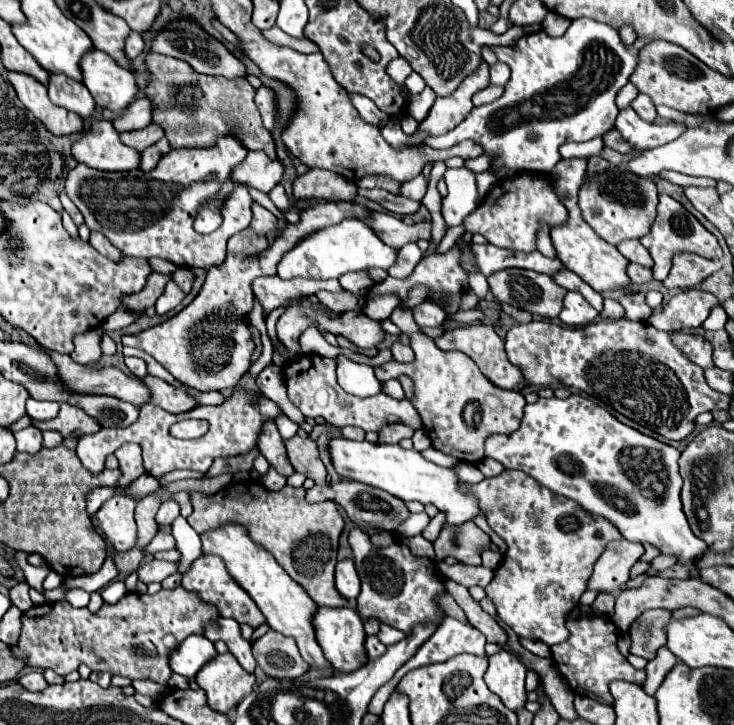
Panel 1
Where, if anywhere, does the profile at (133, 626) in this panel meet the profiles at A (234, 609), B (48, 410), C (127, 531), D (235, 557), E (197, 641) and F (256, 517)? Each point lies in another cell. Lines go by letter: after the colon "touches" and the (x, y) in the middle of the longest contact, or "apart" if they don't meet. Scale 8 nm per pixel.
A: touches (201, 599)
B: apart
C: apart
D: apart
E: touches (177, 646)
F: apart

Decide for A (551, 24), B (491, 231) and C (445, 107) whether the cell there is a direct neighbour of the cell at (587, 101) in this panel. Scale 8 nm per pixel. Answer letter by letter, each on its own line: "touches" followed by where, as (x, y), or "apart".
A: touches (555, 36)
B: touches (534, 172)
C: touches (454, 126)

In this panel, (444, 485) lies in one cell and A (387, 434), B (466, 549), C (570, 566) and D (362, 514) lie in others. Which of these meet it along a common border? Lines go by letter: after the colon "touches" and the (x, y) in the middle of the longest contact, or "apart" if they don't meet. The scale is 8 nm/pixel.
A: touches (386, 443)
B: touches (459, 525)
C: touches (477, 498)
D: touches (375, 487)

